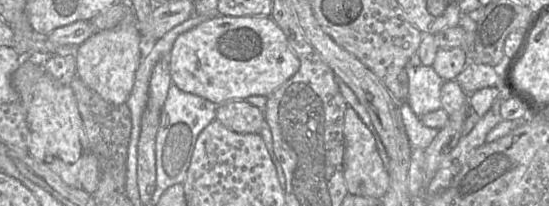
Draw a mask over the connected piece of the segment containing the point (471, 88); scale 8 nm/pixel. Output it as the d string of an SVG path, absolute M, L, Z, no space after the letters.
M468 62L455 81L467 95L485 87L495 87L503 101L513 96L507 84L505 69L500 69L500 65L490 66Z

